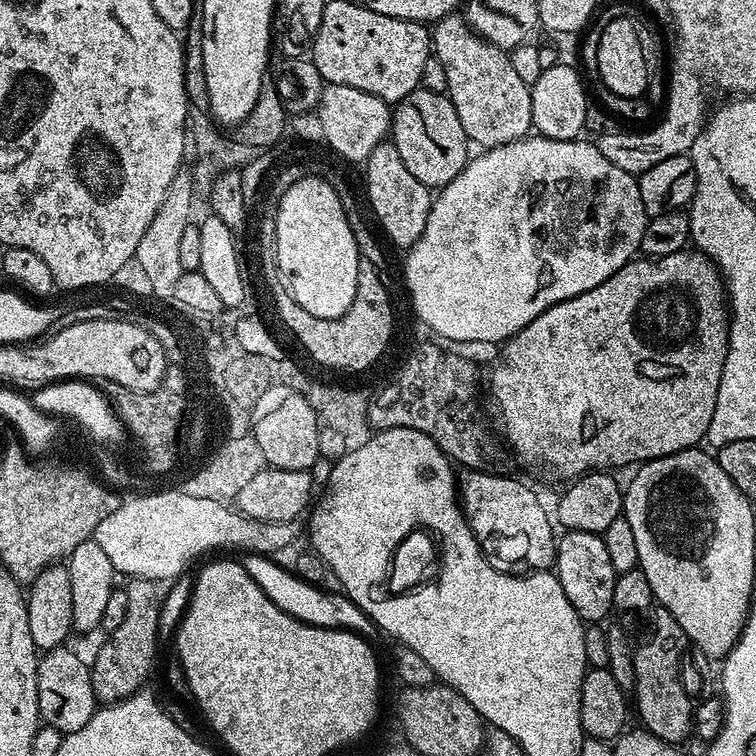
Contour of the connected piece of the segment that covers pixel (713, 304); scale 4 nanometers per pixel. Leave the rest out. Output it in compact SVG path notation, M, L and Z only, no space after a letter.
M685 250L683 252L675 252L674 254L666 254L655 258L633 258L628 261L626 266L622 266L622 270L618 270L610 278L606 278L606 282L602 282L602 286L598 286L594 290L586 290L586 294L578 294L569 300L558 302L554 306L550 306L542 314L538 314L538 318L534 318L534 322L530 322L526 327L516 335L512 336L499 349L498 359L491 365L492 369L492 396L496 399L496 408L500 411L500 428L504 431L504 440L512 447L512 452L524 464L529 464L532 468L541 468L546 475L552 480L564 480L563 482L571 482L578 476L583 476L585 472L599 472L601 470L617 470L616 468L624 468L627 464L631 466L639 466L649 460L657 460L663 456L669 456L675 452L681 452L687 448L697 447L707 437L708 427L710 426L710 418L714 418L714 406L718 402L718 382L722 382L722 366L726 362L726 354L728 353L728 322L730 319L730 308L726 303L726 281L719 268L704 255L703 252L695 250Z

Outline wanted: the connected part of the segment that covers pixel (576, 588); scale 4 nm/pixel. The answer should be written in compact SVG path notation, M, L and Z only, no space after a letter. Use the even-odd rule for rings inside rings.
M565 531L559 537L554 561L554 576L559 591L566 594L570 606L585 622L604 622L613 611L614 582L618 573L610 566L610 553L606 550L603 535L594 532Z

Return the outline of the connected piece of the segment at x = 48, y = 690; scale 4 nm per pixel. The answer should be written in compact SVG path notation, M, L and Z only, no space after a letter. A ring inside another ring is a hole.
M68 646L52 648L40 656L40 665L36 673L41 721L47 727L56 728L65 734L82 730L82 726L90 722L98 707L89 661L83 660L78 653L71 652Z

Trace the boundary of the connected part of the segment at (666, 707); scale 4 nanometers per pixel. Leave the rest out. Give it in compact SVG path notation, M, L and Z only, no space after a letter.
M656 606L651 609L651 616L652 629L648 637L634 648L634 712L640 715L639 723L647 732L668 744L680 746L693 735L694 700L682 690L680 681L680 659L686 655L686 637L670 610Z

